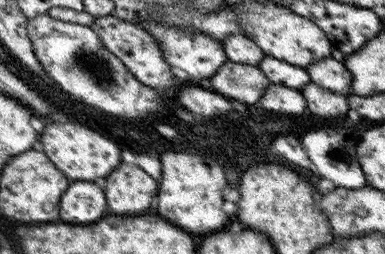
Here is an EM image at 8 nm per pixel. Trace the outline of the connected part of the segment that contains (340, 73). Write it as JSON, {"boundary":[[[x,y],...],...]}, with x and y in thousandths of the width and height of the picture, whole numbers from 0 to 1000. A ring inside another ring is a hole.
{"boundary":[[[860,224],[826,232],[792,264],[795,291],[805,299],[805,323],[839,343],[842,350],[886,366],[896,382],[906,366],[906,335],[914,323],[909,287],[891,248],[878,248]]]}

